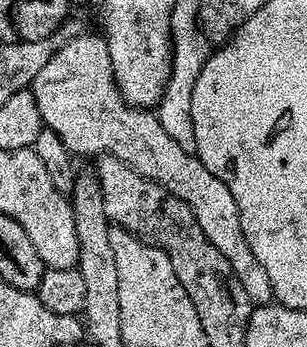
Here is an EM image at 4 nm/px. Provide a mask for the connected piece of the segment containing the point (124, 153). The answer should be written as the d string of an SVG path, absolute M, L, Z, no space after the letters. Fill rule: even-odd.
M87 31L82 37L75 37L69 43L65 43L49 59L49 63L45 63L41 71L37 71L37 79L29 88L33 99L37 99L37 109L41 111L44 126L56 132L70 154L80 153L83 157L92 156L91 158L96 155L116 157L124 161L126 165L131 165L133 171L145 175L145 179L177 195L177 199L184 201L193 211L197 223L201 223L201 231L209 235L209 243L213 243L213 247L217 247L217 251L221 251L221 255L229 259L229 267L237 283L245 287L245 295L249 295L249 299L255 305L272 304L269 275L265 275L265 267L257 263L257 255L249 251L245 231L241 231L241 215L237 211L237 199L233 199L233 191L229 191L229 187L225 187L225 183L221 183L221 179L213 175L213 171L209 171L209 167L205 167L205 163L201 163L199 157L182 150L180 144L165 133L151 109L140 109L128 105L127 100L119 93L113 75L113 63L109 63L109 47L102 36L95 34L94 37L91 31Z

